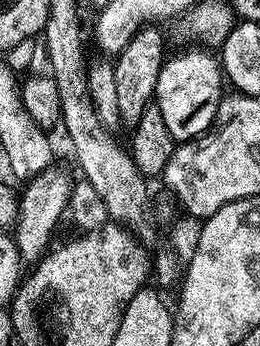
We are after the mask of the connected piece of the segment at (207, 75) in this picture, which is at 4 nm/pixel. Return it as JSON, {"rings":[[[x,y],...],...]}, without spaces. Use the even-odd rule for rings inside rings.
{"rings":[[[191,48],[188,52],[179,52],[176,56],[168,55],[163,61],[161,74],[157,78],[153,102],[161,110],[161,115],[165,118],[165,126],[169,126],[169,134],[173,134],[176,142],[194,140],[202,136],[215,123],[219,102],[225,95],[225,77],[220,61],[216,57],[214,60],[209,53],[202,52],[202,50],[207,50],[199,48]]]}

